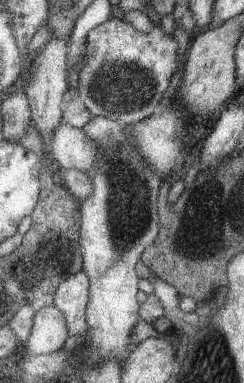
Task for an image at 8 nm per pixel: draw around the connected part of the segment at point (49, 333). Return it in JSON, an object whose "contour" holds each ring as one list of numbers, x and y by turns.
{"contour":[[49,306,35,312,35,326,29,342,23,346,23,352,31,356,49,356,59,352,67,338,69,334,63,314,55,306]]}

